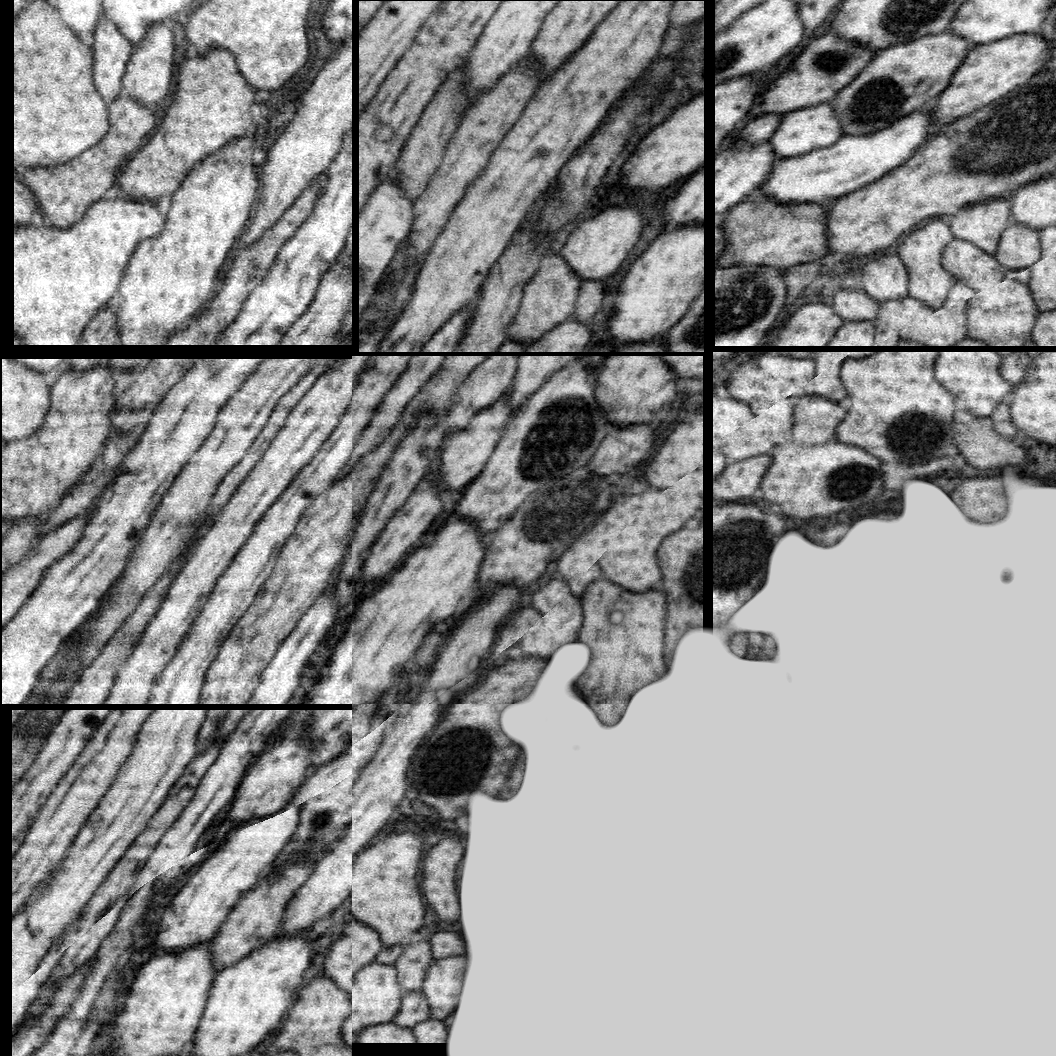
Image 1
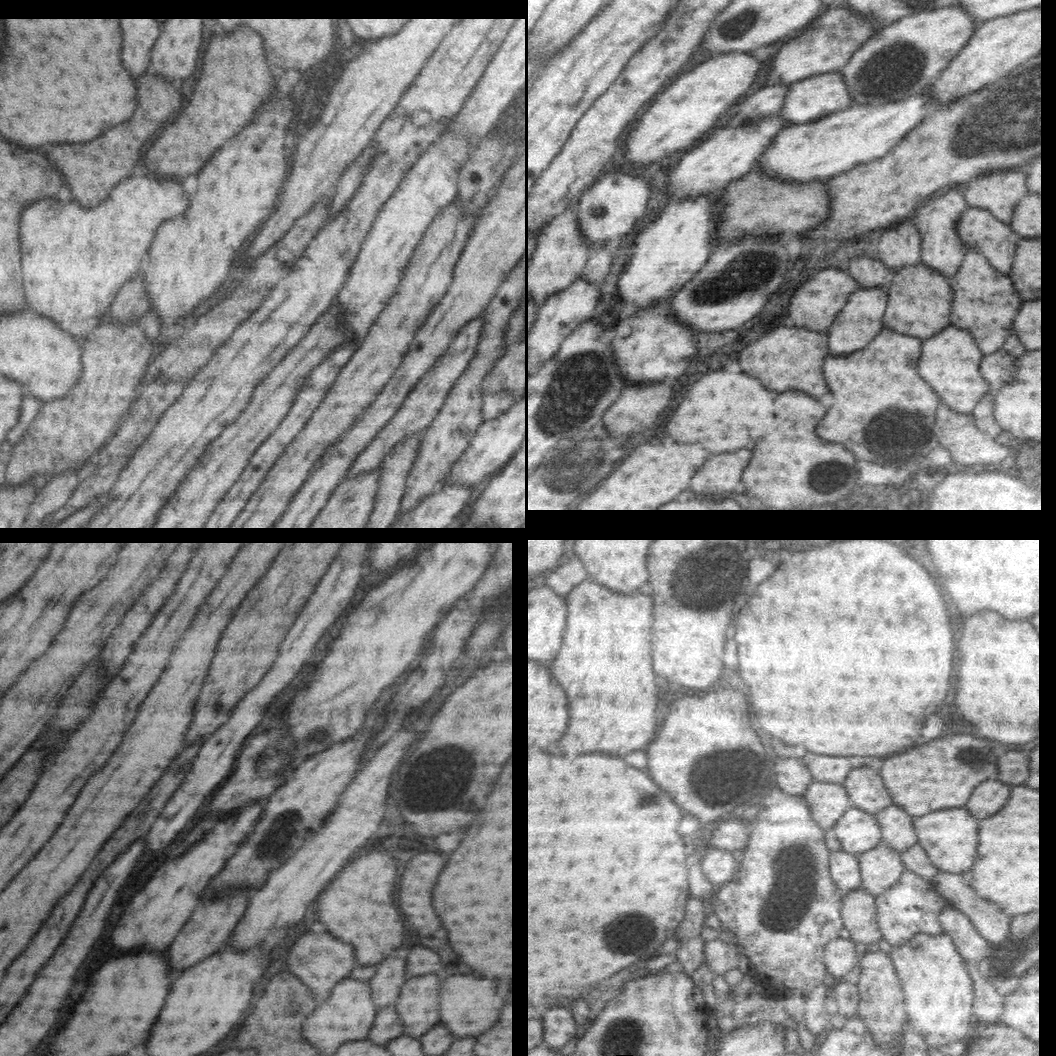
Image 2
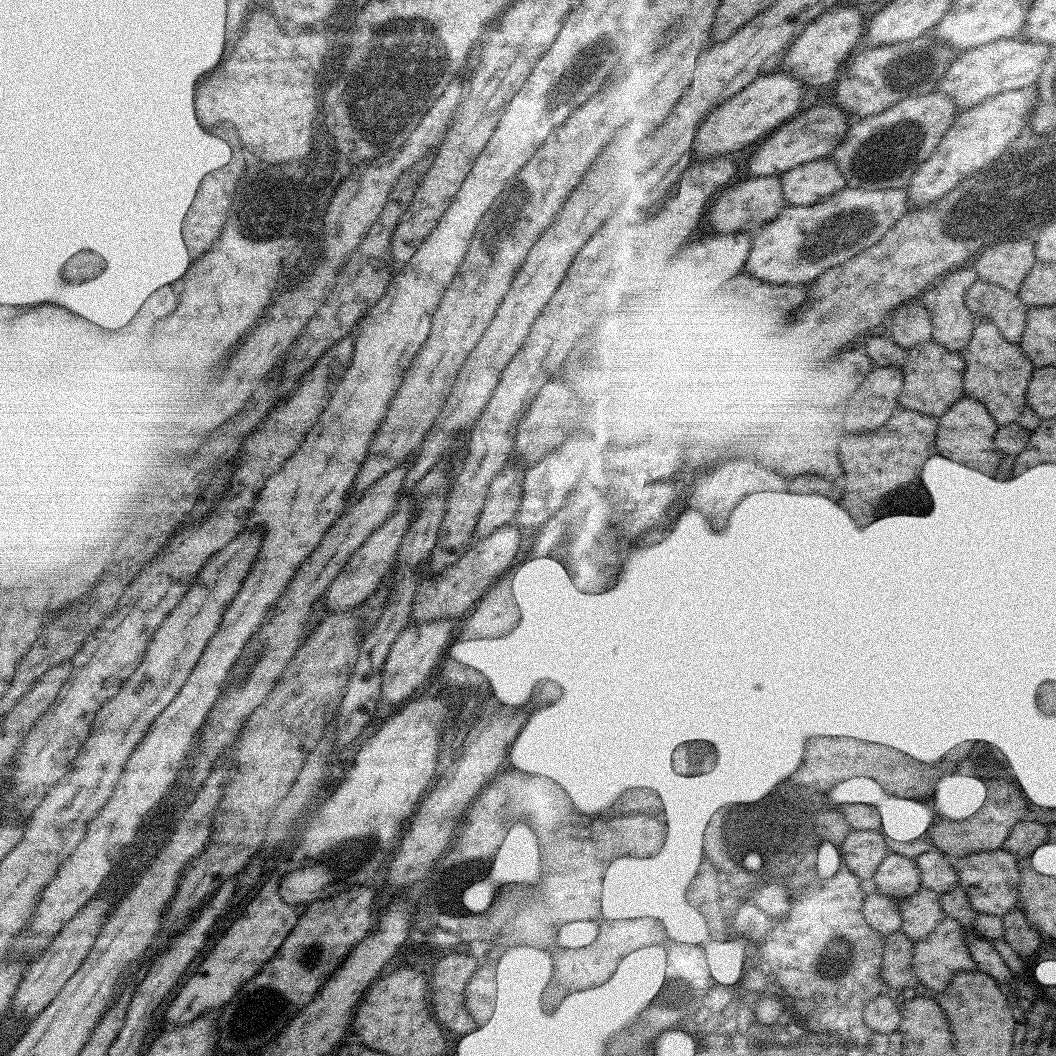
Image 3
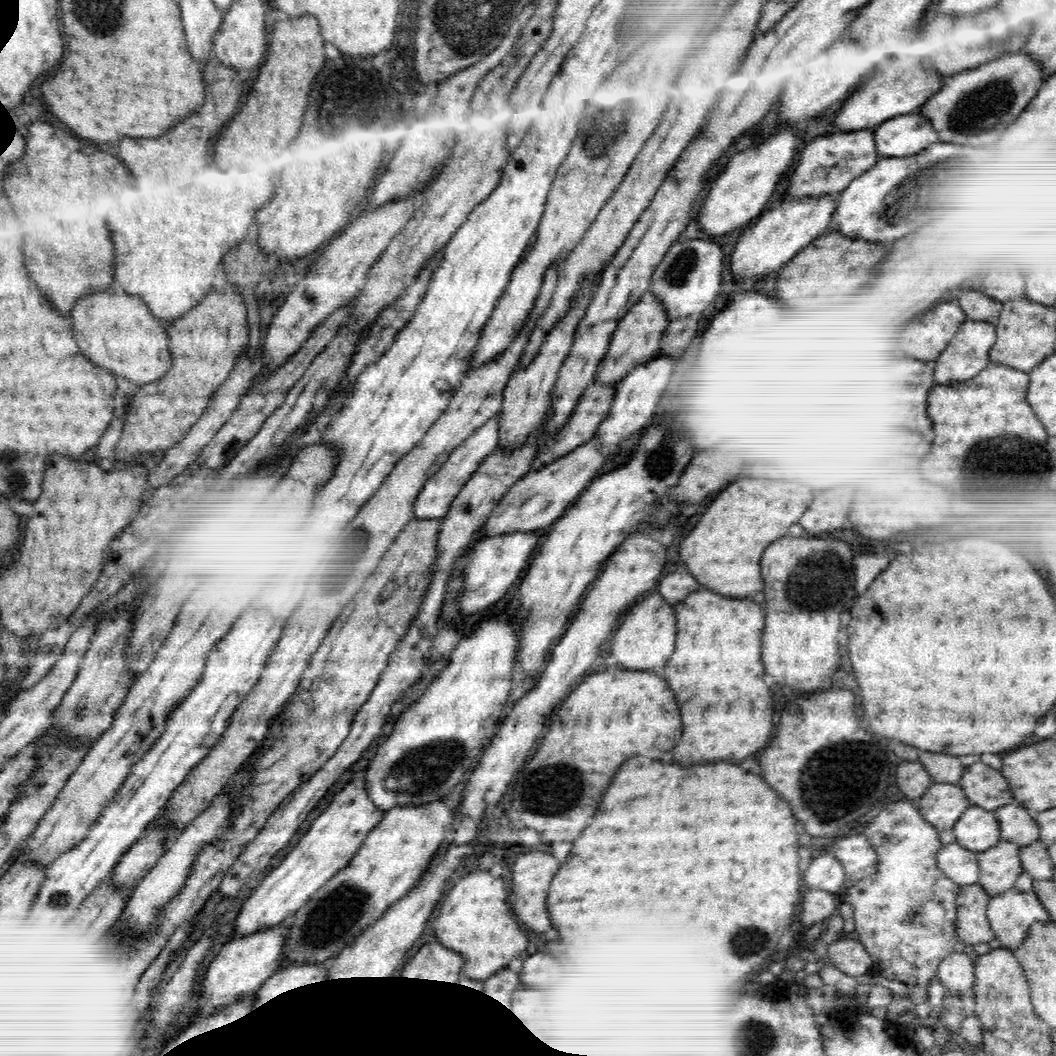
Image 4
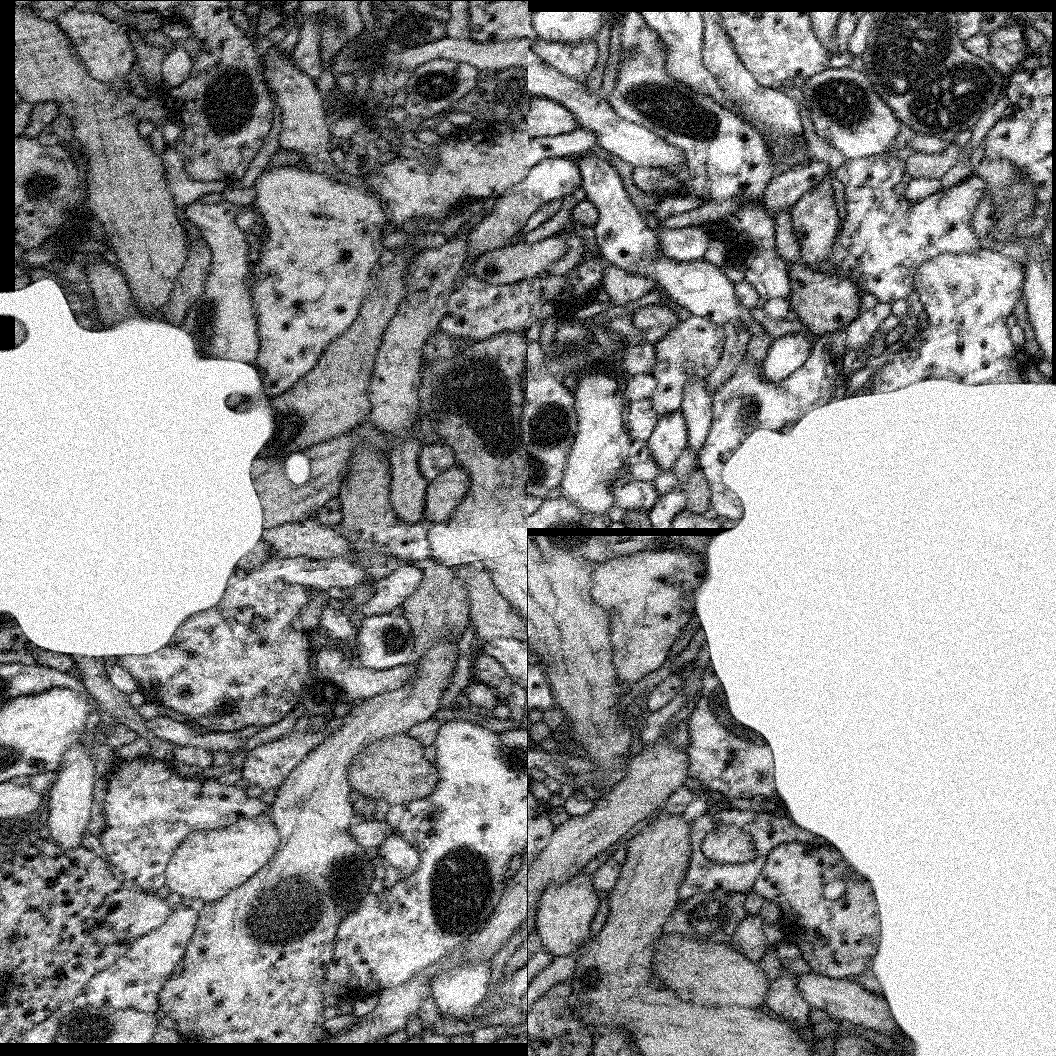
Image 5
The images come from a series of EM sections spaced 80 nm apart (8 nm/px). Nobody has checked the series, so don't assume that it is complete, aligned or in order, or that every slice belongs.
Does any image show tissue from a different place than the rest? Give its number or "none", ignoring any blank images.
5

